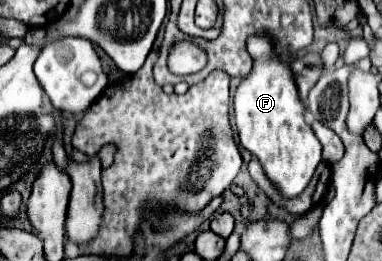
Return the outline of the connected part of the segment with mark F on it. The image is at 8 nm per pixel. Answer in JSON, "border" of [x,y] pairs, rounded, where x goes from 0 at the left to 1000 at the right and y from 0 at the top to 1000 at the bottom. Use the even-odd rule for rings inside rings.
{"border":[[[662,134],[647,157],[647,195],[657,203],[668,257],[657,272],[657,287],[647,287],[631,326],[615,349],[610,372],[610,402],[615,402],[615,479],[620,479],[620,510],[626,510],[626,540],[631,556],[678,609],[699,686],[725,716],[725,732],[741,755],[777,755],[793,739],[793,724],[809,709],[825,640],[840,625],[840,548],[825,525],[819,494],[793,464],[793,395],[783,387],[777,364],[777,333],[767,310],[767,280],[757,264],[757,249],[746,249],[715,195],[715,165],[704,142],[694,134]]]}

